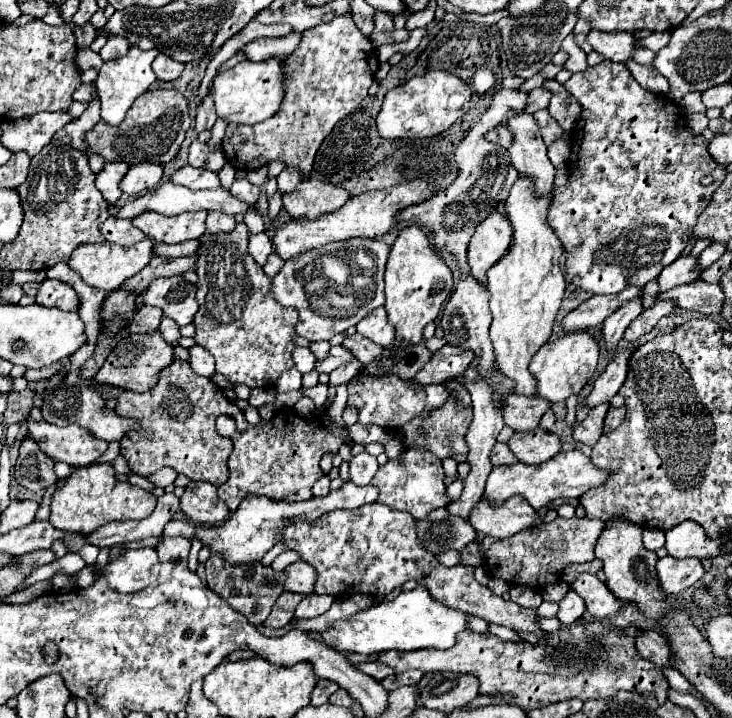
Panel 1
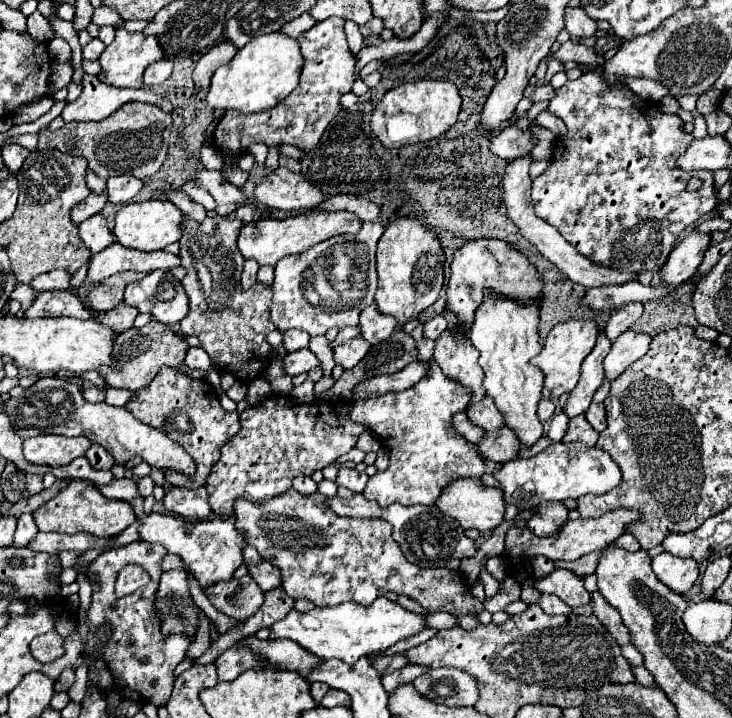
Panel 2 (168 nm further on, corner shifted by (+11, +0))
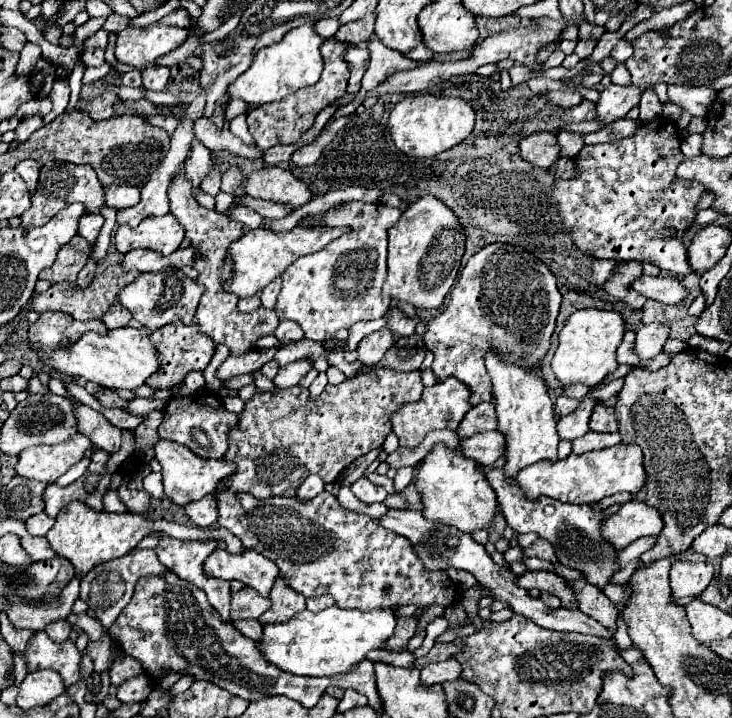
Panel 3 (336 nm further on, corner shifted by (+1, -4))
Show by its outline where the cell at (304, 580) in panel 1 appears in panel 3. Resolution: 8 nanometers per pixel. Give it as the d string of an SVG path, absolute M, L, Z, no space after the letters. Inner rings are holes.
M218 540L214 552L204 560L204 572L212 578L240 580L246 586L268 596L274 580L278 578L278 566L254 550L244 550L240 554L230 554L224 540Z

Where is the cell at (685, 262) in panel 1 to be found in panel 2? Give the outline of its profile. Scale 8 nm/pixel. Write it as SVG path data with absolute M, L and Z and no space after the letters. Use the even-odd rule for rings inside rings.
M692 232L672 250L672 256L668 256L664 268L660 268L662 282L672 286L688 282L696 272L696 268L700 266L702 256L708 248L710 248L710 236Z

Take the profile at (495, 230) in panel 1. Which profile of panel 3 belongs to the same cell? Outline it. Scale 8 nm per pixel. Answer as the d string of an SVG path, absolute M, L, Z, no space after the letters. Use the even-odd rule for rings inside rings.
M502 244L484 246L464 266L446 310L428 322L424 342L434 354L432 372L436 380L458 378L470 388L472 406L490 402L492 384L484 366L486 352L502 348L502 352L522 356L530 368L540 368L540 360L550 350L560 300L554 274L532 252Z

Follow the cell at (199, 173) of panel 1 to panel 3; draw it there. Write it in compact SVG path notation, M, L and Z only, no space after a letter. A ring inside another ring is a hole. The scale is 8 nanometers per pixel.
M244 196L238 206L252 208L252 210L258 212L262 218L284 218L284 216L292 214L292 208L286 208L286 204L268 202L268 200L256 200L256 198L250 198L250 196Z

